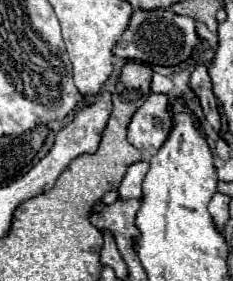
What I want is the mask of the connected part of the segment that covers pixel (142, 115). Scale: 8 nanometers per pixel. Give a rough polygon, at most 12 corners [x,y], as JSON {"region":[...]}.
{"region":[[150,95],[128,141],[154,155],[172,129],[170,97]]}

